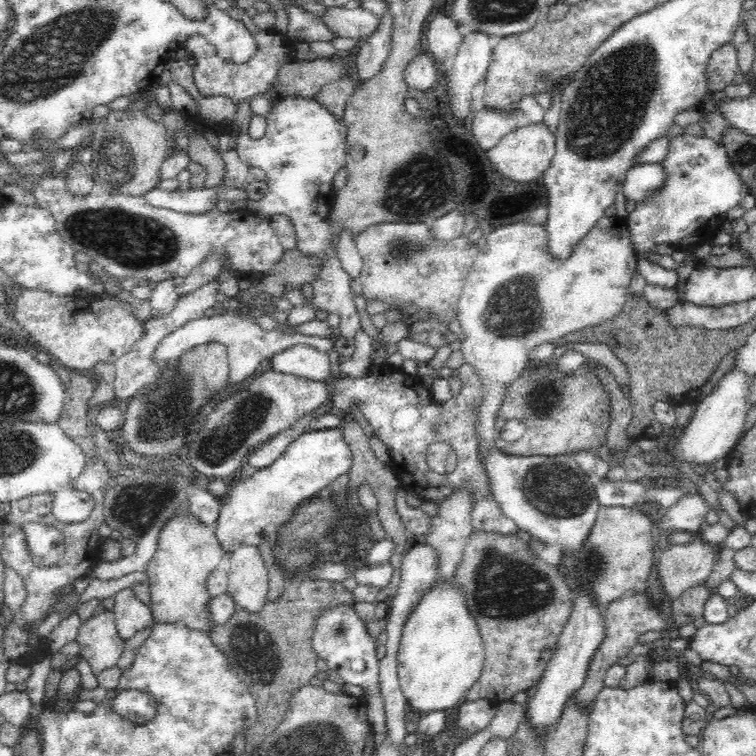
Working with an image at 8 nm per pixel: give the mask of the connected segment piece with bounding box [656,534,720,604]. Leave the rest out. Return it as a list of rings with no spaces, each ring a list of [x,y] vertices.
[[[698,534],[691,542],[666,548],[656,562],[659,580],[666,594],[665,603],[706,582],[713,572],[719,551],[719,547],[706,542]]]

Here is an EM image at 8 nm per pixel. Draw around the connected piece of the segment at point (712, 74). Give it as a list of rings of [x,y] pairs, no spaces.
[[[732,43],[716,48],[706,62],[706,75],[708,75],[710,91],[712,93],[724,91],[736,78],[738,69],[738,49]]]

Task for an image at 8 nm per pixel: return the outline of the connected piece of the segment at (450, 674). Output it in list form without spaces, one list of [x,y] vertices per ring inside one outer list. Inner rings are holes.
[[[455,575],[449,581],[432,585],[411,610],[402,629],[397,652],[397,673],[403,698],[422,712],[444,712],[457,706],[460,698],[478,680],[485,652],[478,623],[466,606],[463,592],[454,588]]]

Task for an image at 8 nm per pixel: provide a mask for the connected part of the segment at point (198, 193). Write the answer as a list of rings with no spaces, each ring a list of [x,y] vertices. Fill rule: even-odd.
[[[154,187],[144,194],[145,199],[156,208],[174,210],[182,214],[198,214],[211,210],[221,200],[216,195],[216,187],[202,187],[184,191],[164,191]]]

